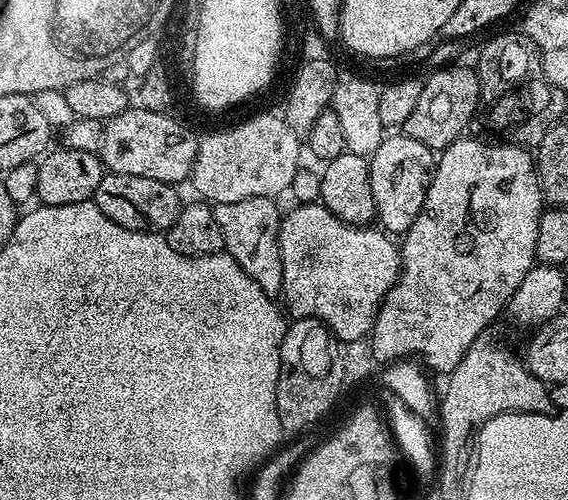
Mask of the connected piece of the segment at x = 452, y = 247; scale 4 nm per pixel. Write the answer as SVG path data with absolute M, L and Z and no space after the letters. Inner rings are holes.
M460 138L447 145L436 157L427 198L423 198L423 210L419 210L415 222L400 241L401 273L385 296L368 337L378 365L425 357L427 336L439 336L439 322L455 320L455 306L471 304L471 290L475 290L475 286L487 286L491 258L503 258L503 242L509 242L509 292L512 296L537 260L535 242L539 238L543 197L534 153L512 142L488 144L485 140L467 139Z

